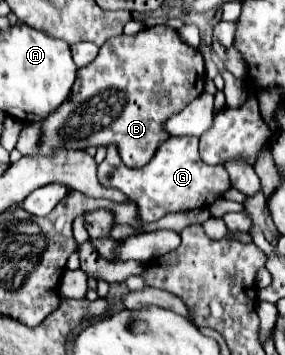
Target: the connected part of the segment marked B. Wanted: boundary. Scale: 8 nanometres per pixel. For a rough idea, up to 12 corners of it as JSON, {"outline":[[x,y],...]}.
{"outline":[[170,26],[114,36],[42,120],[36,156],[116,144],[142,168],[204,92]]}

